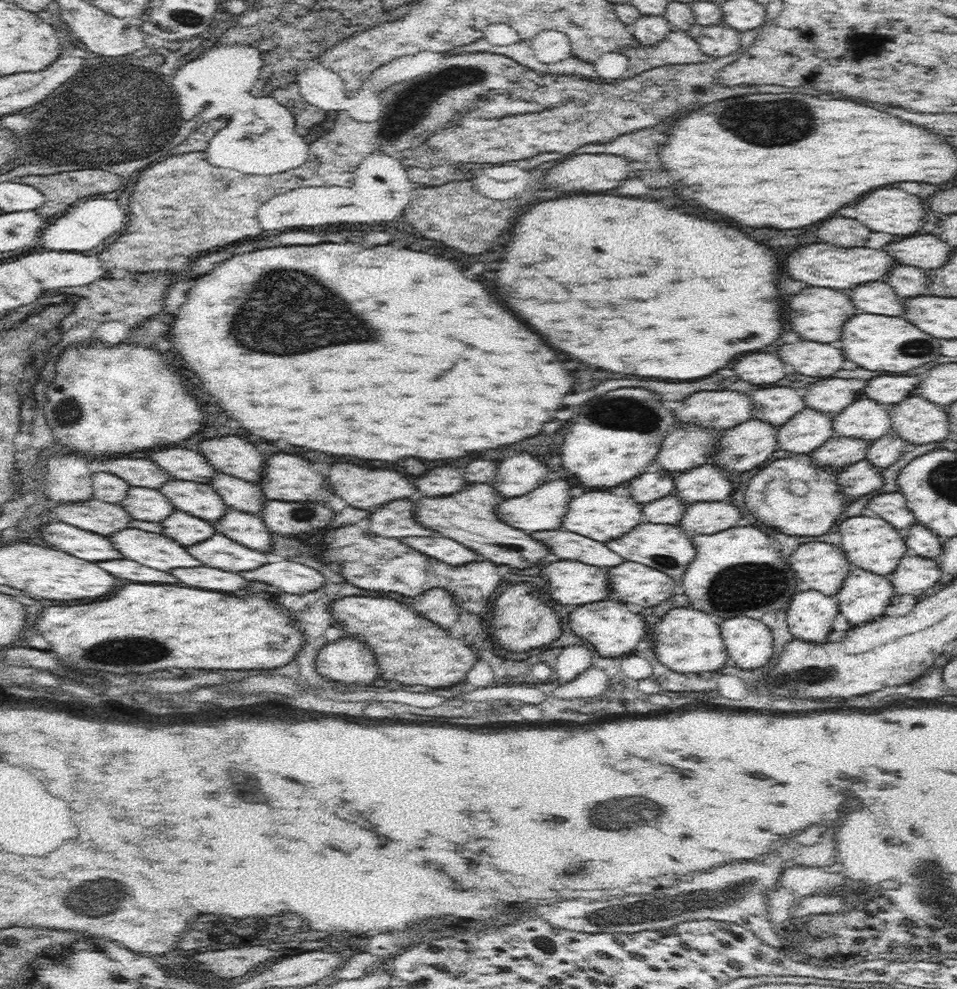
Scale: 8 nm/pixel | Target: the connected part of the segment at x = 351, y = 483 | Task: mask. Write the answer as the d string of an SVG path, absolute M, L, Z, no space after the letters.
M346 462L332 464L328 480L330 480L332 488L334 488L334 494L338 494L342 500L346 500L348 505L364 510L379 508L386 502L392 502L392 500L398 500L398 498L408 498L408 496L412 496L416 492L416 486L398 472L360 468L360 466L346 464Z

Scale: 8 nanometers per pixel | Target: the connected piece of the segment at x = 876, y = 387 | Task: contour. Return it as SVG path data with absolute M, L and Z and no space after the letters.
M890 374L875 376L862 390L863 398L878 401L880 405L895 405L908 398L922 383L918 375Z

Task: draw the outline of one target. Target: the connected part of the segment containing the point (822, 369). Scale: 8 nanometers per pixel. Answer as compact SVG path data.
M802 340L794 344L782 344L778 352L782 362L794 368L794 373L816 376L821 380L834 376L842 368L842 362L846 359L842 354L840 340L832 344Z

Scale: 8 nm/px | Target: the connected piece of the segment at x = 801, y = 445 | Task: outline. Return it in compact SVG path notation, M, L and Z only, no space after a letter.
M806 408L778 426L776 443L782 451L810 454L833 435L832 415Z

